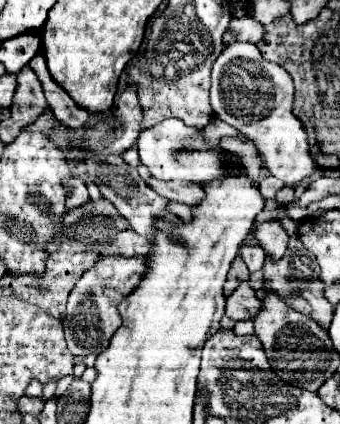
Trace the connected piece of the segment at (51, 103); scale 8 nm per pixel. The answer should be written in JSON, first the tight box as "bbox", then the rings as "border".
{"bbox":[30,53,88,129],"border":[[[38,53],[32,61],[30,61],[30,67],[34,73],[38,73],[38,79],[44,87],[44,95],[48,99],[48,107],[50,111],[58,117],[60,123],[64,123],[66,127],[72,127],[72,129],[80,129],[86,125],[88,121],[88,111],[82,109],[66,91],[62,91],[62,87],[52,79],[52,75],[48,73],[48,67],[46,67],[46,61],[44,61],[44,55]]]}

